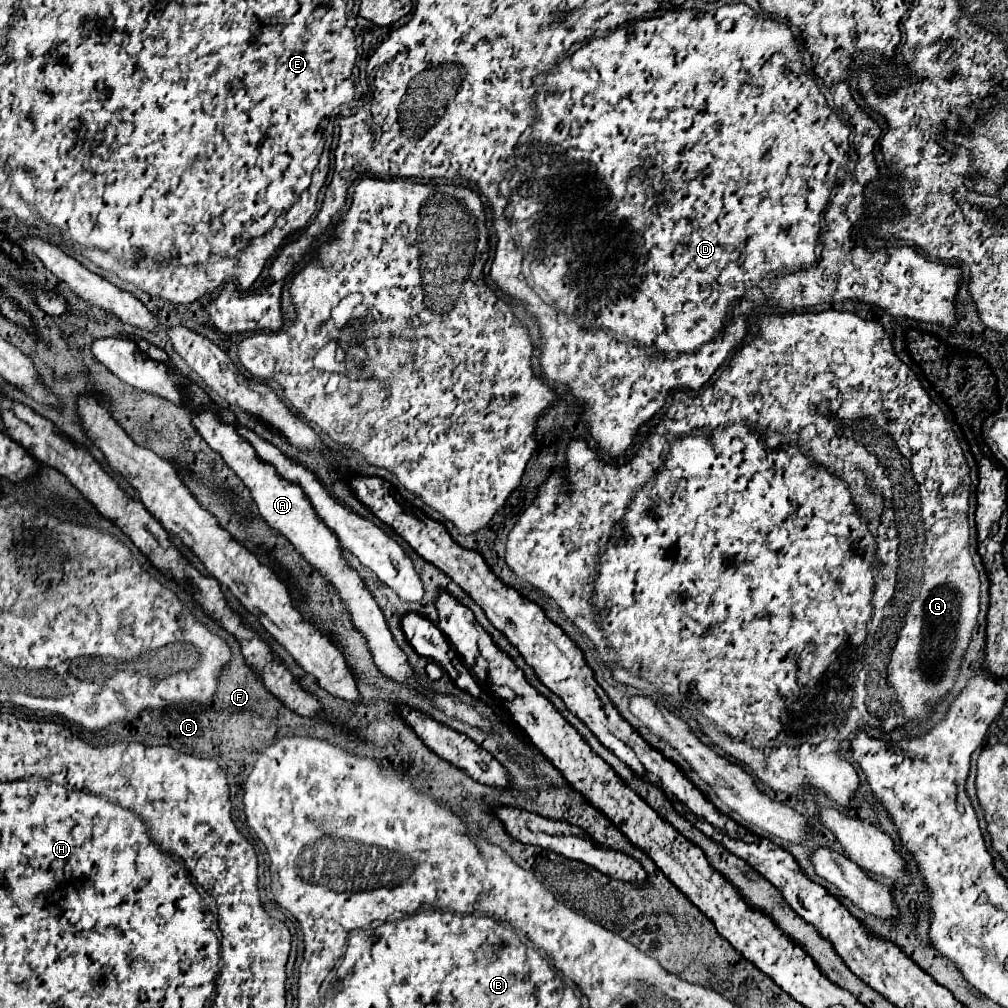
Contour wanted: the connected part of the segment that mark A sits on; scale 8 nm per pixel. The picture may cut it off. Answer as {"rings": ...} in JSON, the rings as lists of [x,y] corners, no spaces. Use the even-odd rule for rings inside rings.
{"rings":[[[203,411],[203,413],[197,413],[191,417],[193,419],[193,425],[197,427],[197,431],[201,433],[201,437],[209,443],[209,447],[217,453],[221,453],[221,457],[225,459],[225,463],[241,477],[241,481],[251,489],[251,495],[253,495],[253,501],[261,513],[261,517],[273,527],[277,529],[279,533],[283,533],[293,545],[295,549],[313,565],[317,567],[327,581],[331,581],[341,599],[347,603],[347,609],[353,617],[353,625],[367,637],[367,645],[371,649],[371,655],[373,655],[373,661],[377,663],[377,667],[381,669],[381,673],[385,673],[387,677],[395,679],[395,681],[409,681],[411,687],[415,687],[415,679],[413,679],[413,673],[411,673],[411,667],[407,663],[407,657],[405,653],[397,647],[397,643],[393,641],[393,635],[391,631],[387,629],[387,623],[385,623],[385,617],[381,613],[381,609],[377,607],[375,599],[367,593],[367,589],[363,587],[361,583],[361,577],[349,569],[341,557],[341,547],[339,547],[339,541],[337,537],[331,533],[331,529],[327,529],[321,519],[315,515],[313,507],[309,505],[305,493],[301,491],[299,485],[295,483],[289,483],[285,479],[281,479],[277,475],[277,471],[267,465],[267,463],[261,463],[255,455],[255,449],[243,439],[237,435],[235,427],[233,425],[227,425],[227,423],[221,423],[219,417],[211,411]]]}

